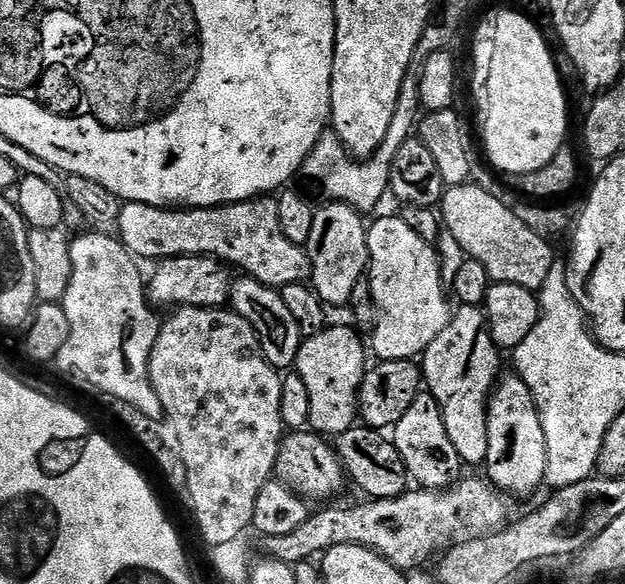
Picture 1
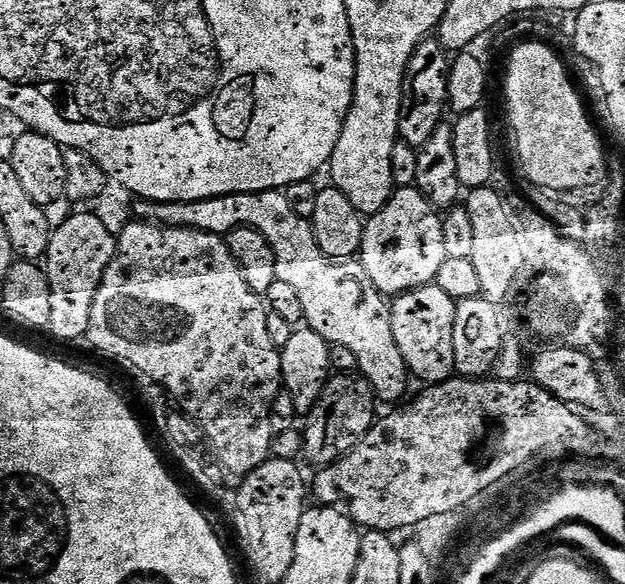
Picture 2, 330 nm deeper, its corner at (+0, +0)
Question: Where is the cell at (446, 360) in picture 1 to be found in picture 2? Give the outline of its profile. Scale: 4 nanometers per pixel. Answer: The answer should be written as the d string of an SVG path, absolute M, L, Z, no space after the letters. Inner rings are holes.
M436 283L423 284L409 292L401 292L391 301L392 325L394 326L394 342L398 342L398 350L402 350L402 358L406 362L409 373L420 380L425 380L425 385L441 384L444 380L453 379L456 372L454 362L454 314L457 301L446 294Z

